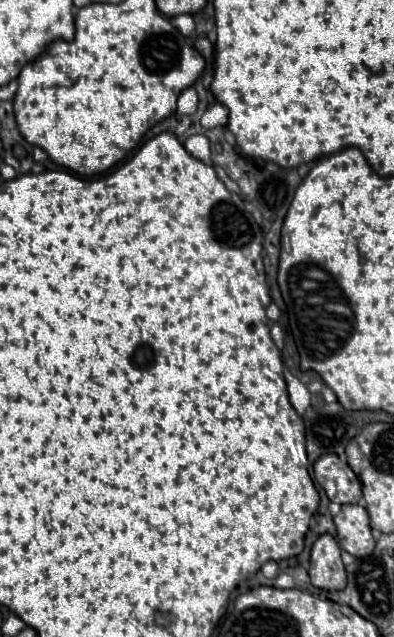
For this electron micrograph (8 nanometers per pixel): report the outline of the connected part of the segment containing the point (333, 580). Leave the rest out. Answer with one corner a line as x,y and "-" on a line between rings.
320,535
310,553
310,581
318,589
338,591
346,587
346,571
340,559
340,547
332,535

